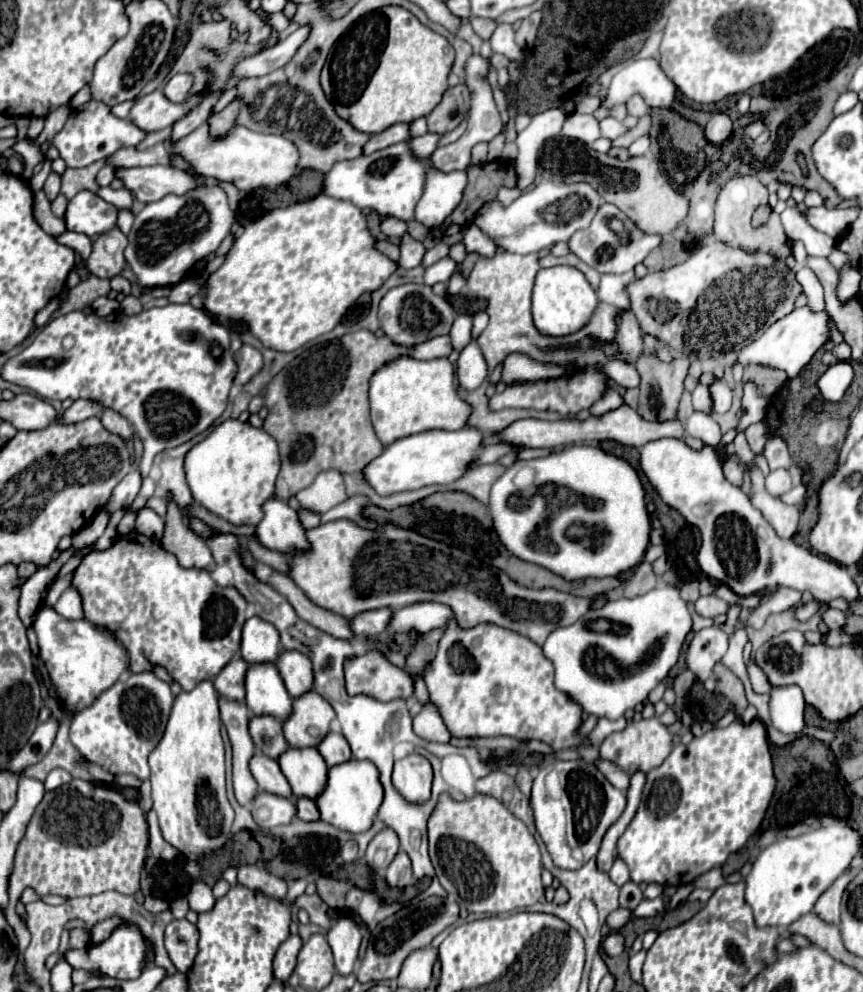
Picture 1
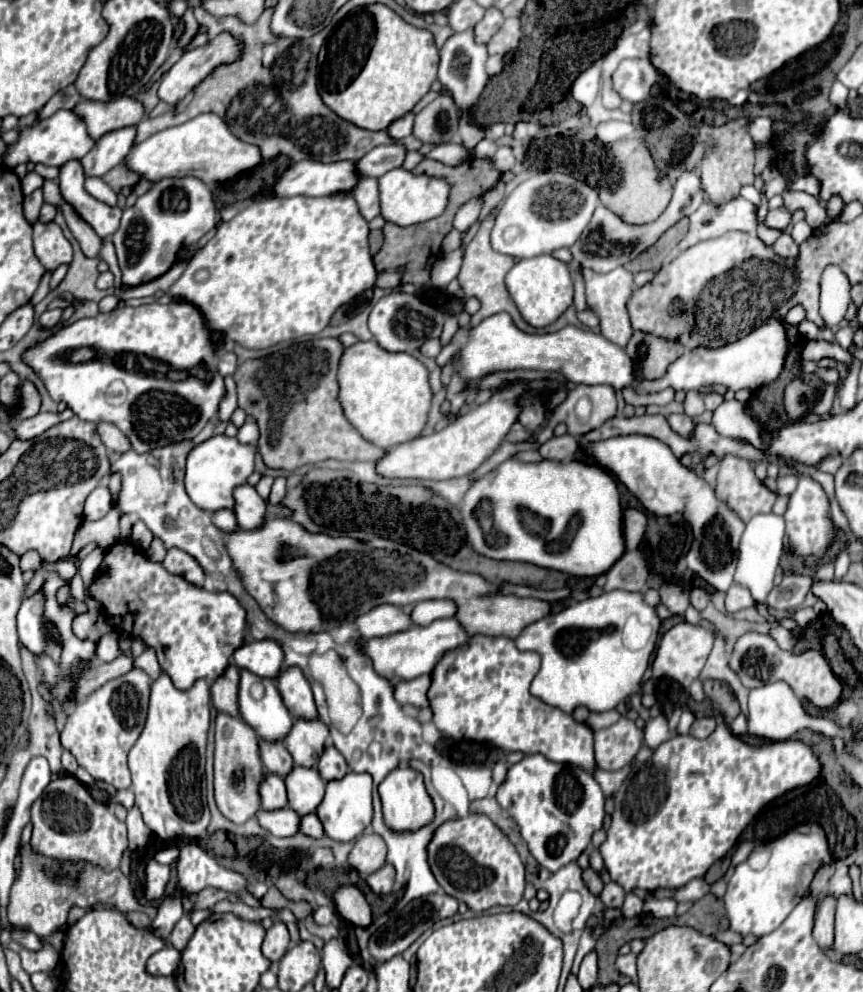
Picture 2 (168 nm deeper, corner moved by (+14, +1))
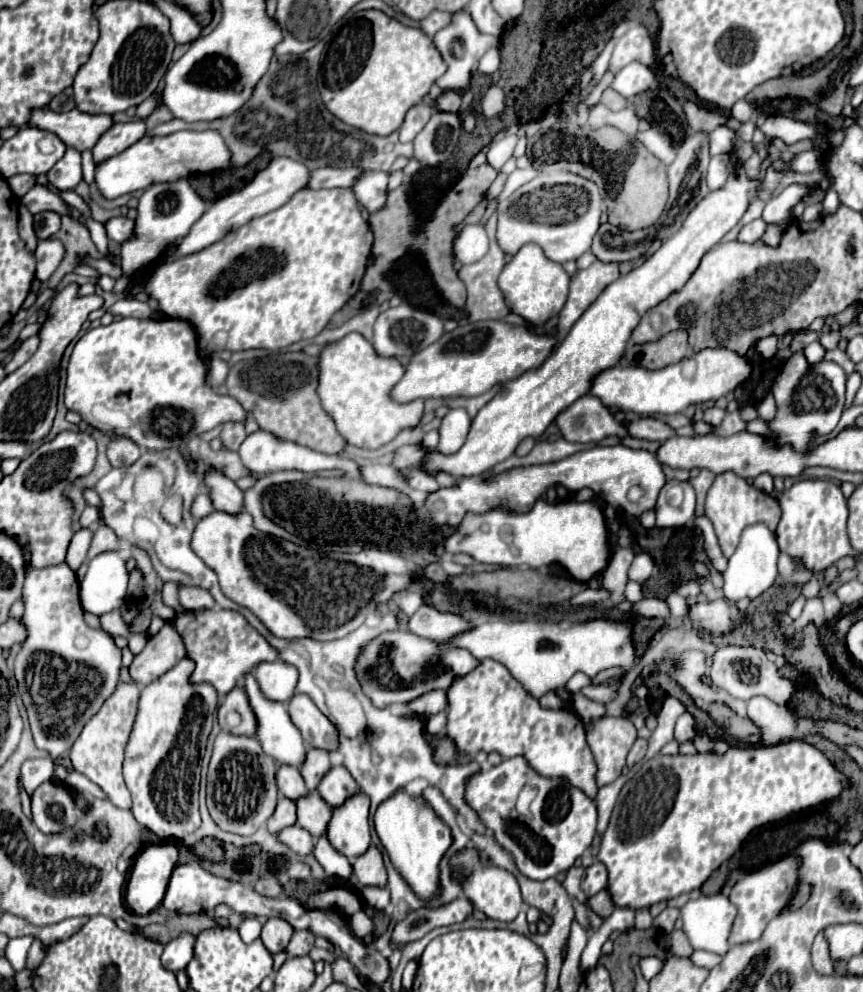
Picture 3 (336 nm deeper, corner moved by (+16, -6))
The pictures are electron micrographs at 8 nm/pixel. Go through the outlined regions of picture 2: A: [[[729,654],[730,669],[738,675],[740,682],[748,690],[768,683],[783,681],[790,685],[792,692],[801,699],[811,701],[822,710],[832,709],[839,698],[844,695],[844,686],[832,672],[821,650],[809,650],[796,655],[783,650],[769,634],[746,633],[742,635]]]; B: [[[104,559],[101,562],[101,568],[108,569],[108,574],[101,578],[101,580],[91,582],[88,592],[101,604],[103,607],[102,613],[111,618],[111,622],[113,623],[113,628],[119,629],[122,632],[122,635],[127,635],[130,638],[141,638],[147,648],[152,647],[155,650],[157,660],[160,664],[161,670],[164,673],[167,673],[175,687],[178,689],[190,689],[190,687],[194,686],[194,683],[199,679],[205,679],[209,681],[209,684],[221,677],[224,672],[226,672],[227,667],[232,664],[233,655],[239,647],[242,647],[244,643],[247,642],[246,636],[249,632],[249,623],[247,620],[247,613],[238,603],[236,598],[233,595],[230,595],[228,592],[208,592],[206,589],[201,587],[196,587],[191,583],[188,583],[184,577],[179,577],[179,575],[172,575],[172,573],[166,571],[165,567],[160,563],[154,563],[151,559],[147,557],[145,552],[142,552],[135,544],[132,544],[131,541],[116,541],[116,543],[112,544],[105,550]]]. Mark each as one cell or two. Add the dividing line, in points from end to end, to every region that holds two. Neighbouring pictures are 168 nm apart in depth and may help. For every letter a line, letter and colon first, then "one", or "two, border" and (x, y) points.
A: one
B: one

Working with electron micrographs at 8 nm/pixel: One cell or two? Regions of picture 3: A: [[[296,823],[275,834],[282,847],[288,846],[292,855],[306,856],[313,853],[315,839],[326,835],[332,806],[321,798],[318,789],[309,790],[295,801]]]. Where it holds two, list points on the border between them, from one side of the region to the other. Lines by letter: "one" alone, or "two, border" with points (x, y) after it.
A: two, border (294, 823), (303, 827), (315, 838)

